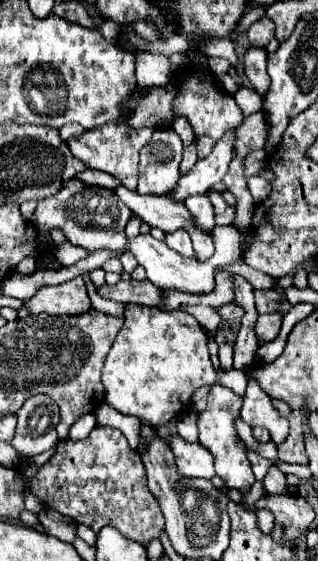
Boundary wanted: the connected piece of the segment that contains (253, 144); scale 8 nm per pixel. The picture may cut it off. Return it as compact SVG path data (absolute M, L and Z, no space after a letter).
M252 114L246 116L244 122L234 130L234 156L246 156L252 150L264 148L264 116Z

